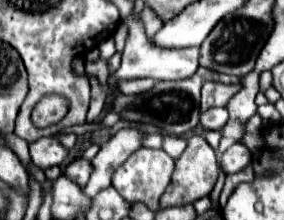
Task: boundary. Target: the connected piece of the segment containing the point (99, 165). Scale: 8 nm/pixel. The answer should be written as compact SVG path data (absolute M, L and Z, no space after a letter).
M124 128L120 132L116 132L108 142L102 144L100 152L94 156L92 162L92 176L88 180L88 184L82 187L83 193L94 200L94 196L110 186L112 174L114 170L134 152L140 148L140 138L142 132L132 130L132 128Z

